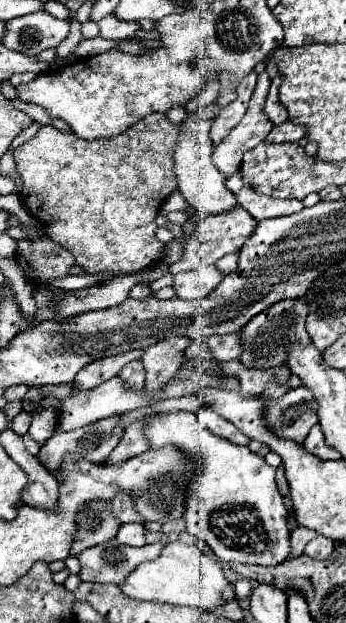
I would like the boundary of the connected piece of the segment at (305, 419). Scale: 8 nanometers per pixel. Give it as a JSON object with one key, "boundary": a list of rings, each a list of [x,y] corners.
{"boundary":[[[296,387],[288,391],[282,399],[266,403],[264,409],[266,427],[280,439],[292,439],[302,443],[308,431],[318,423],[314,413],[314,397],[308,389]]]}

